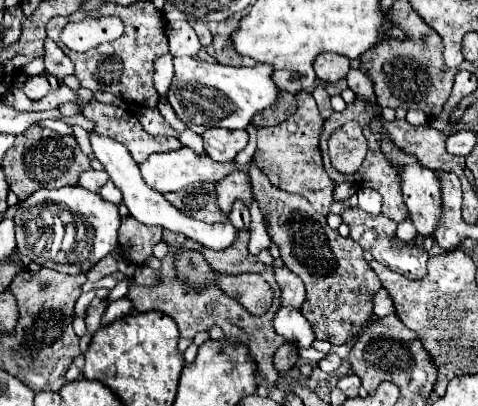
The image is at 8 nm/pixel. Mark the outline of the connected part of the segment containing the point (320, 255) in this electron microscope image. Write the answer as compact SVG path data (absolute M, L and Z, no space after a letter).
M254 162L248 164L248 174L254 186L254 198L262 212L270 214L272 242L280 248L282 262L296 274L306 286L306 300L302 314L312 324L318 340L332 344L346 344L366 324L372 314L372 298L380 290L380 280L372 274L372 268L362 258L362 248L352 238L342 238L336 230L326 224L326 218L318 214L312 204L300 194L288 194L274 188L268 176L262 174Z

